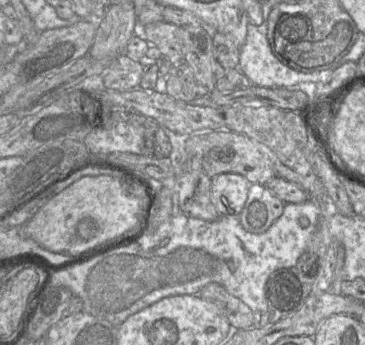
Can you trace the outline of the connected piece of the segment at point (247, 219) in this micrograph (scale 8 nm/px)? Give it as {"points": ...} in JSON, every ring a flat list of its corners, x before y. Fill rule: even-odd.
{"points":[[251,184,238,219,247,231,261,234,282,215,284,205,265,185]]}

